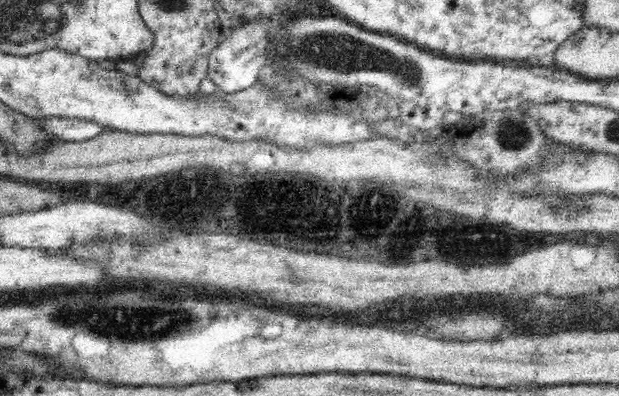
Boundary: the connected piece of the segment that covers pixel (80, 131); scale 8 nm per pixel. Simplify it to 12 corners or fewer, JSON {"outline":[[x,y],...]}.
{"outline":[[44,118],[42,129],[68,142],[92,140],[108,127],[78,118]]}

